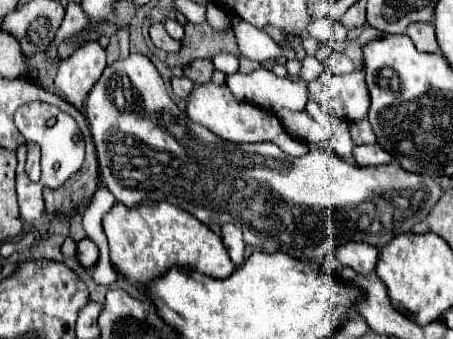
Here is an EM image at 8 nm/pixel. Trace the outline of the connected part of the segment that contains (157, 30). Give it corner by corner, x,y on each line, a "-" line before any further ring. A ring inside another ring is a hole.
161,23
151,25
149,37
151,37
151,41
153,41
153,45
155,45
157,49
167,51
167,53
175,53
175,51
179,51
179,47
181,47
175,39
169,39
169,35
167,35
167,31
163,29

